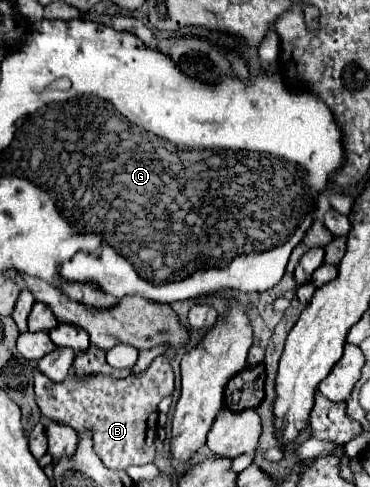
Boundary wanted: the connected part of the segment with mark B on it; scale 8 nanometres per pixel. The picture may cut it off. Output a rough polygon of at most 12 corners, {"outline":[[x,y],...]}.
{"outline":[[165,356],[123,380],[51,382],[45,418],[89,432],[107,468],[153,462],[157,406],[173,394]]}

